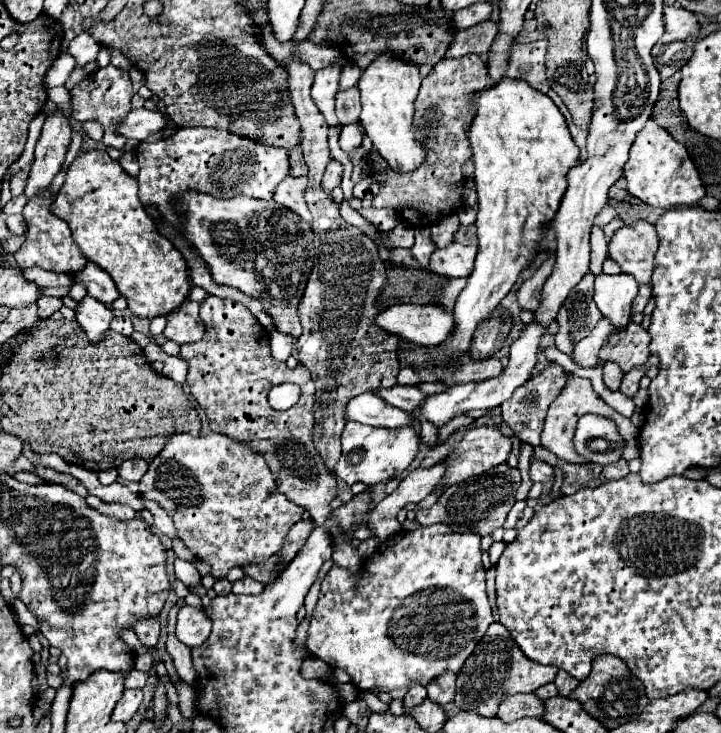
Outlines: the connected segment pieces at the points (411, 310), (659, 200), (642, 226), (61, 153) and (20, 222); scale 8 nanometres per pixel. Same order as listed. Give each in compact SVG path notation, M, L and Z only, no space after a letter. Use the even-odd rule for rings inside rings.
M393 305L375 315L375 325L415 345L435 347L453 331L453 315L435 305Z
M653 119L647 121L647 125L637 133L637 139L631 145L629 159L625 163L627 191L641 199L647 205L671 209L679 205L697 205L699 199L705 195L705 189L701 185L699 173L689 159L687 149L675 141L663 127L659 127Z
M641 219L615 231L613 239L609 241L609 257L621 267L623 273L633 275L637 283L643 285L651 281L657 247L659 235L655 225Z
M61 111L49 115L41 129L41 137L35 145L35 161L25 181L25 197L31 199L49 189L55 175L61 171L67 147L71 143L71 125Z
M11 215L11 217L7 217L7 227L9 227L9 231L13 231L13 235L23 235L27 223L25 223L23 215Z

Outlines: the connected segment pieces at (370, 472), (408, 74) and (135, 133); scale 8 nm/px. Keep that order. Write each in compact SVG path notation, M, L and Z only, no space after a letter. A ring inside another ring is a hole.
M347 421L341 435L343 453L337 463L337 477L341 477L347 485L355 481L363 481L366 486L373 487L381 481L395 477L399 471L407 469L417 455L419 435L413 427L401 429L385 429L385 427L369 427L357 421Z
M383 51L375 61L361 73L357 89L361 93L361 117L373 147L395 171L413 171L425 159L425 149L417 143L413 131L413 101L421 85L419 65L395 55L393 51Z
M131 109L131 113L125 117L125 121L119 125L119 133L137 141L145 141L151 135L163 133L169 127L169 119L161 111L149 111L149 109Z

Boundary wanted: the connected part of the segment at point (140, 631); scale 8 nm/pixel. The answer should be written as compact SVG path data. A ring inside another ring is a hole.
M159 615L137 619L133 623L133 631L139 635L139 641L143 645L147 645L147 647L155 647L157 645L157 641L159 641L159 629L161 629Z

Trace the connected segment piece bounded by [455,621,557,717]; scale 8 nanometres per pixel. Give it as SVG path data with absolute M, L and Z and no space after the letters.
M495 621L489 625L489 631L483 635L481 643L477 643L477 651L473 651L473 655L465 661L461 675L457 675L455 703L463 711L471 711L483 717L495 717L497 707L505 695L533 693L541 685L551 683L555 679L555 673L557 667L539 665L527 659L523 651L517 647L511 633L505 627L501 627L501 623Z

